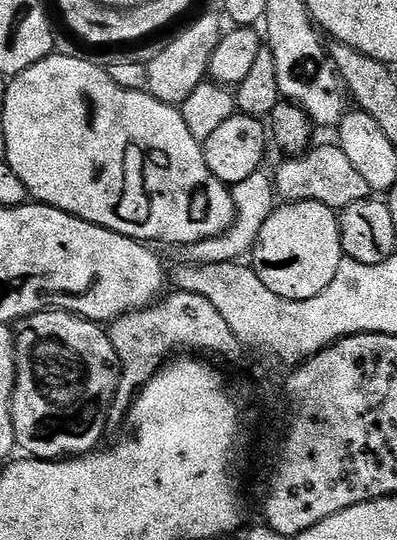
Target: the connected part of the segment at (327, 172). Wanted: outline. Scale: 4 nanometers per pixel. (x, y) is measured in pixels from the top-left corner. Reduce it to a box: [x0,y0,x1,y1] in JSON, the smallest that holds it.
[274,145,370,209]

